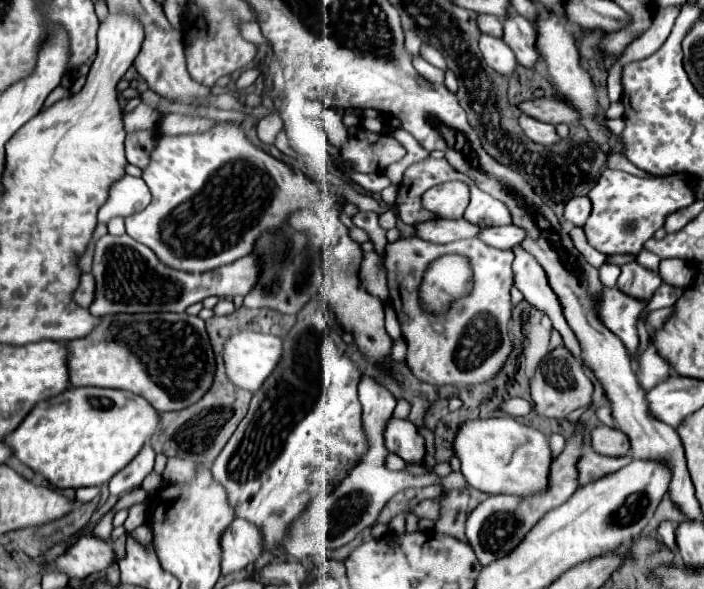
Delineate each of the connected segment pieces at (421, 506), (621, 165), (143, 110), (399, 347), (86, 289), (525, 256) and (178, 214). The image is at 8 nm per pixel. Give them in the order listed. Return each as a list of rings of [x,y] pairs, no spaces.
[[[421,500],[417,506],[413,506],[411,512],[417,516],[417,520],[421,520],[421,518],[437,520],[439,518],[439,502],[437,500]]]
[[[609,156],[609,158],[607,158],[607,168],[609,168],[609,170],[625,170],[625,172],[629,172],[629,174],[649,178],[649,174],[645,174],[643,170],[639,170],[637,166],[633,166],[625,156]]]
[[[141,102],[135,110],[127,112],[123,122],[125,122],[125,130],[127,132],[137,132],[137,130],[157,130],[161,120],[161,114],[153,108],[149,108],[145,102]]]
[[[393,340],[393,346],[391,346],[391,358],[397,360],[397,362],[406,363],[407,347],[403,344],[403,340]]]
[[[89,272],[89,274],[83,274],[83,276],[81,276],[81,284],[79,284],[79,288],[75,290],[73,300],[75,300],[81,308],[89,308],[89,304],[93,302],[93,288],[95,288],[95,284],[93,284],[93,274],[91,274],[91,272]]]
[[[517,244],[517,248],[513,248],[513,254],[515,254],[515,260],[513,260],[515,286],[521,290],[521,294],[525,296],[525,300],[531,306],[545,312],[551,318],[553,328],[559,330],[563,336],[565,348],[569,348],[575,356],[581,356],[579,342],[563,318],[559,298],[549,288],[549,282],[547,282],[547,276],[543,272],[541,264],[529,252],[525,252],[519,244]]]
[[[215,122],[201,134],[161,136],[142,178],[150,188],[153,200],[143,212],[125,218],[127,234],[149,246],[165,266],[183,272],[211,272],[243,258],[253,250],[253,240],[257,240],[261,232],[285,228],[287,218],[293,212],[315,208],[325,194],[323,184],[311,180],[303,172],[295,172],[289,164],[257,148],[237,122]]]

